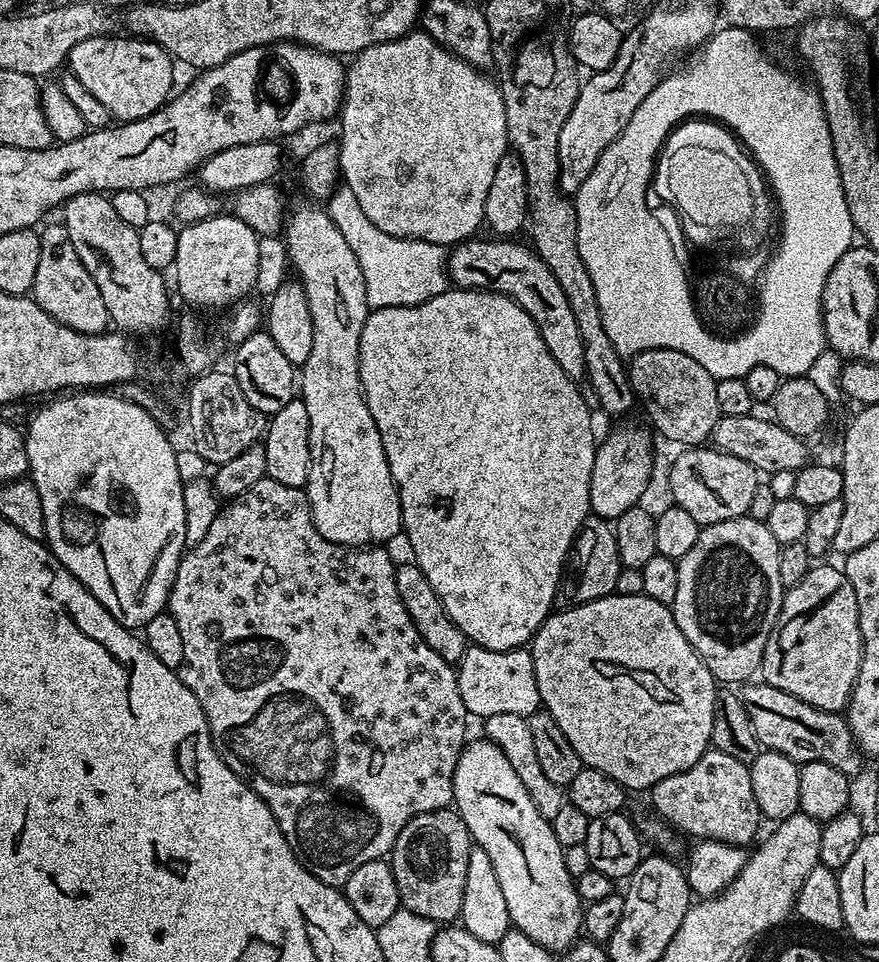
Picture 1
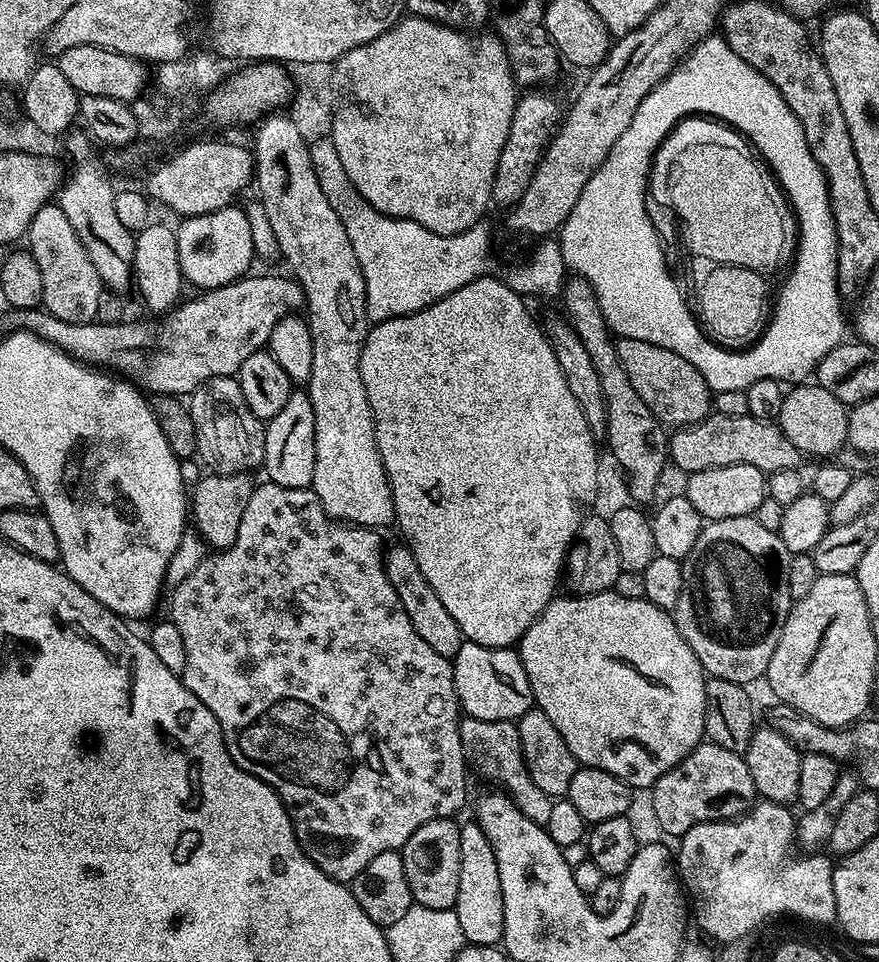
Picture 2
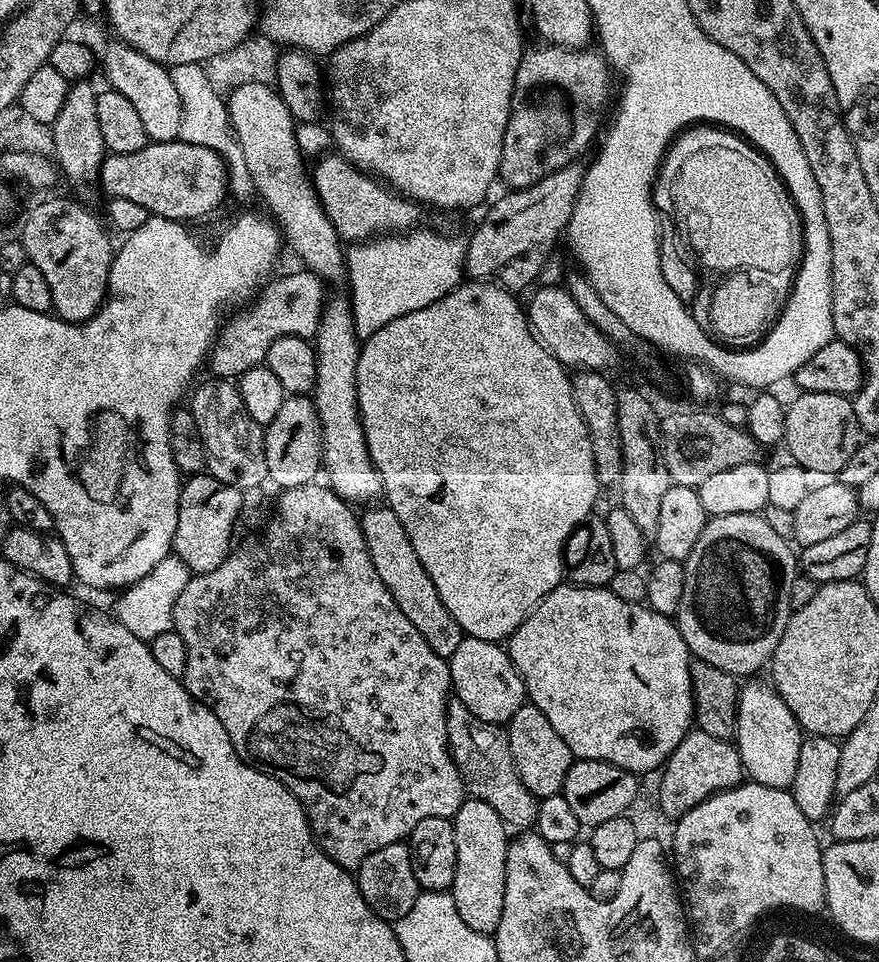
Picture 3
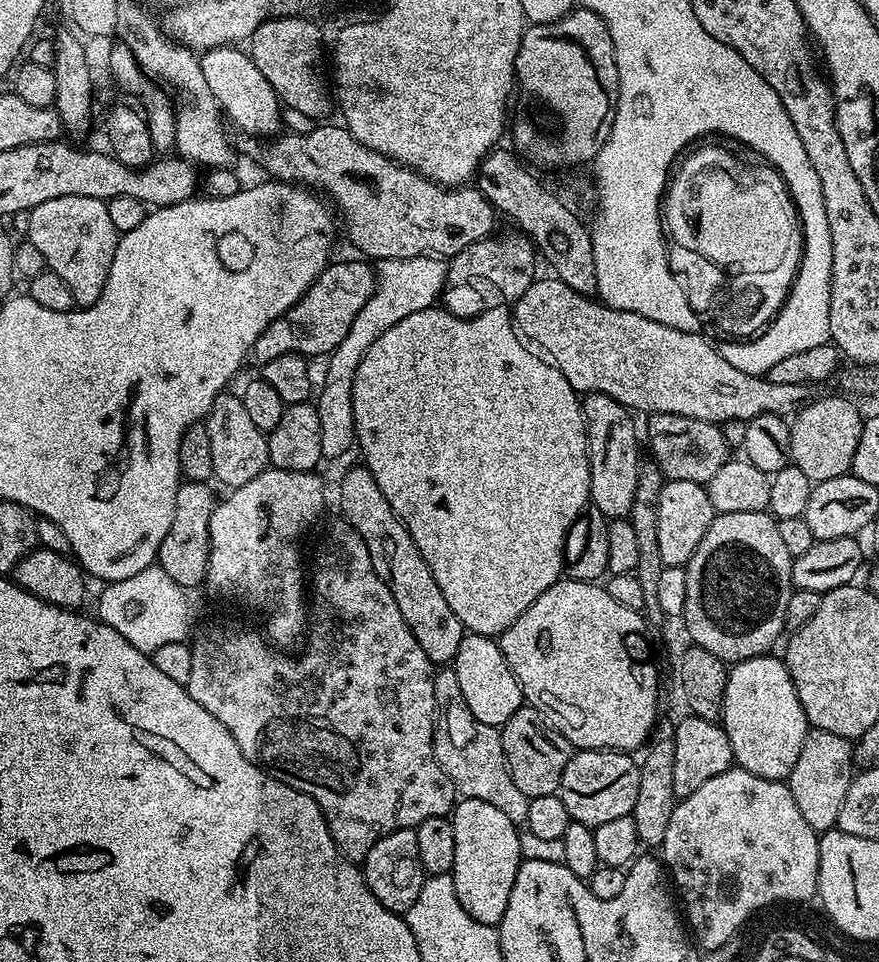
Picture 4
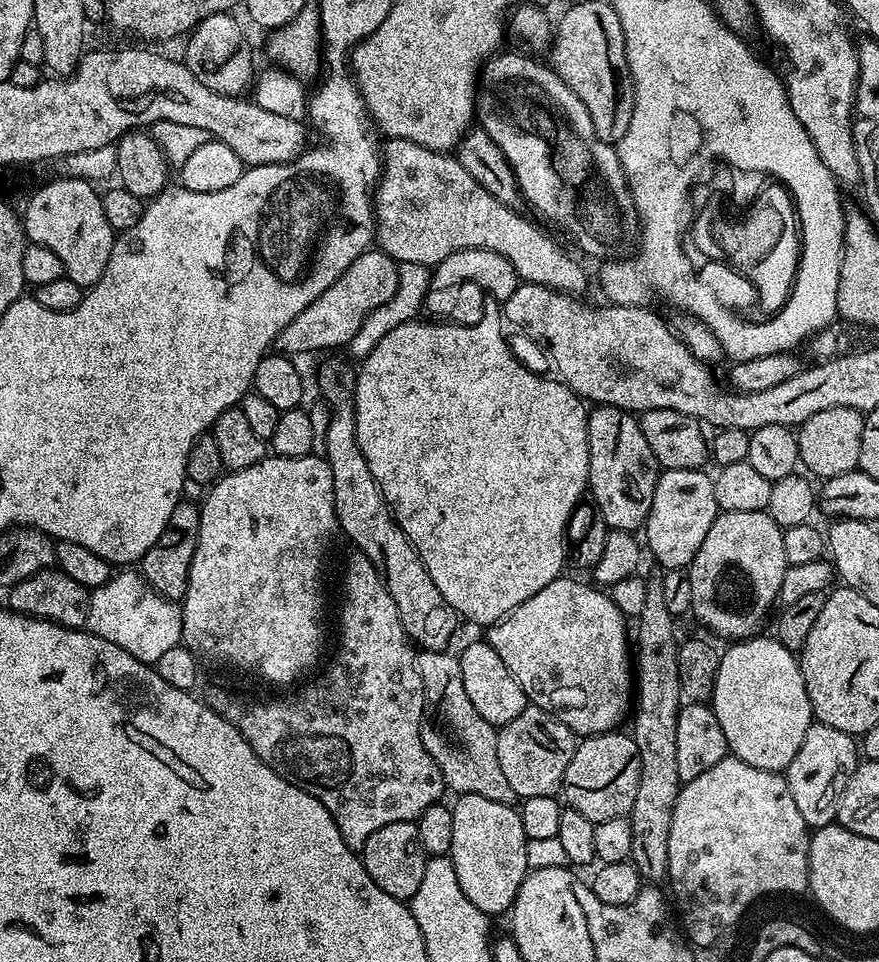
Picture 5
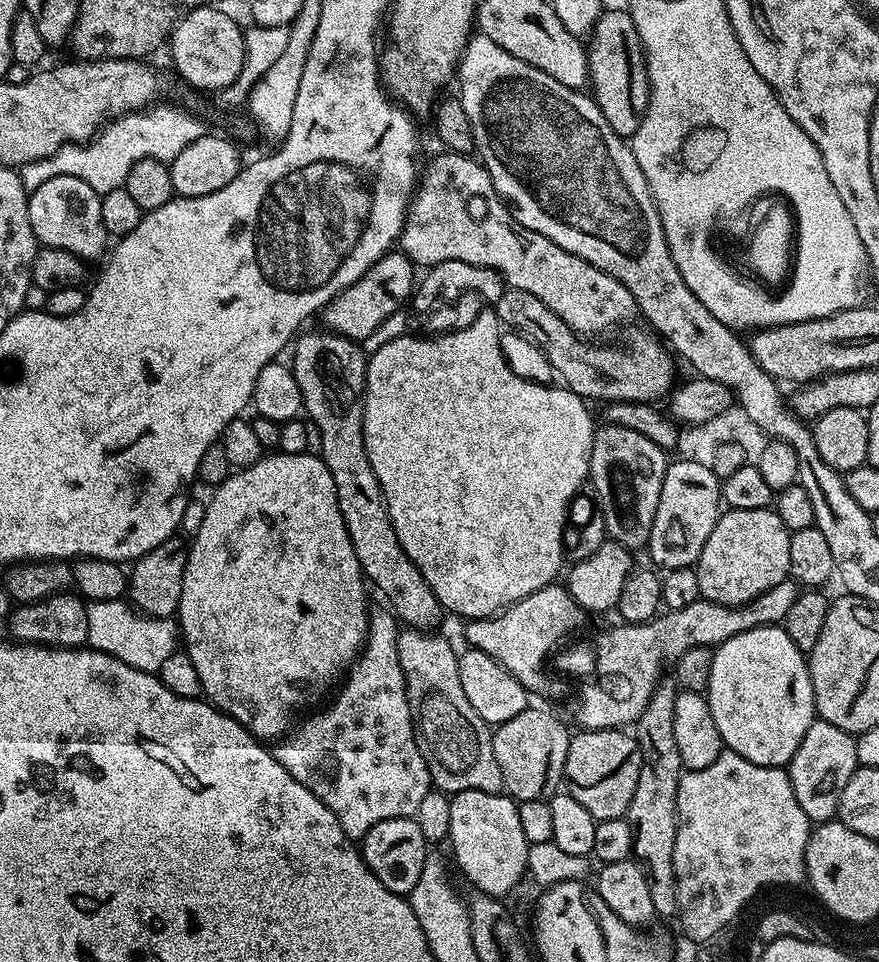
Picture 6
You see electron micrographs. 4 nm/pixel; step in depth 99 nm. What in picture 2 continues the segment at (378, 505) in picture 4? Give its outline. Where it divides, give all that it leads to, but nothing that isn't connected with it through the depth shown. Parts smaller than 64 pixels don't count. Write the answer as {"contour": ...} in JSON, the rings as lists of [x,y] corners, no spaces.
{"contour":[[[407,546],[392,549],[389,547],[385,551],[384,573],[386,578],[390,578],[390,586],[394,586],[394,594],[398,594],[398,602],[402,602],[410,622],[414,622],[414,630],[418,630],[418,634],[422,634],[424,641],[437,654],[442,654],[449,658],[456,656],[460,647],[466,643],[464,635],[460,633],[458,622],[454,622],[454,618],[450,618],[450,613],[447,612],[446,606],[442,606],[438,594],[434,594],[430,582],[426,582],[422,569],[418,566],[414,554]]]}

